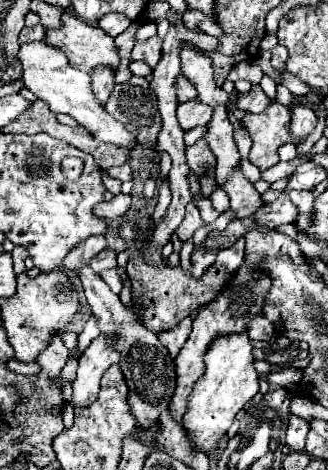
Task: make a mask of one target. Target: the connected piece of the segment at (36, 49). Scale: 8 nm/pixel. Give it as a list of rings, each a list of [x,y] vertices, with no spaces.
[[[36,41],[36,43],[22,45],[18,51],[18,57],[20,57],[22,67],[24,67],[24,75],[22,75],[24,85],[38,99],[44,99],[52,113],[66,113],[66,115],[74,117],[94,139],[98,139],[102,143],[112,143],[116,147],[126,149],[128,153],[134,149],[136,135],[130,133],[120,121],[116,121],[104,109],[104,105],[94,97],[94,93],[90,89],[90,75],[74,69],[66,61],[66,55],[62,51],[50,49],[50,45],[46,45],[44,41]]]

